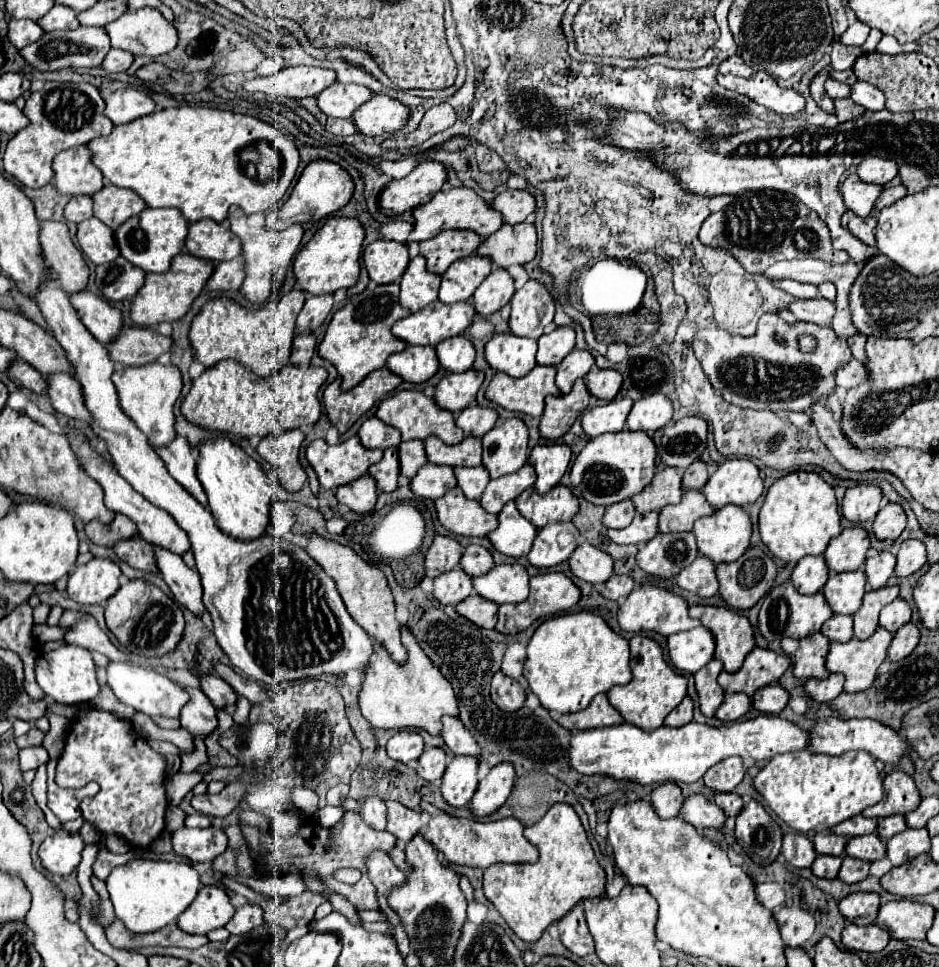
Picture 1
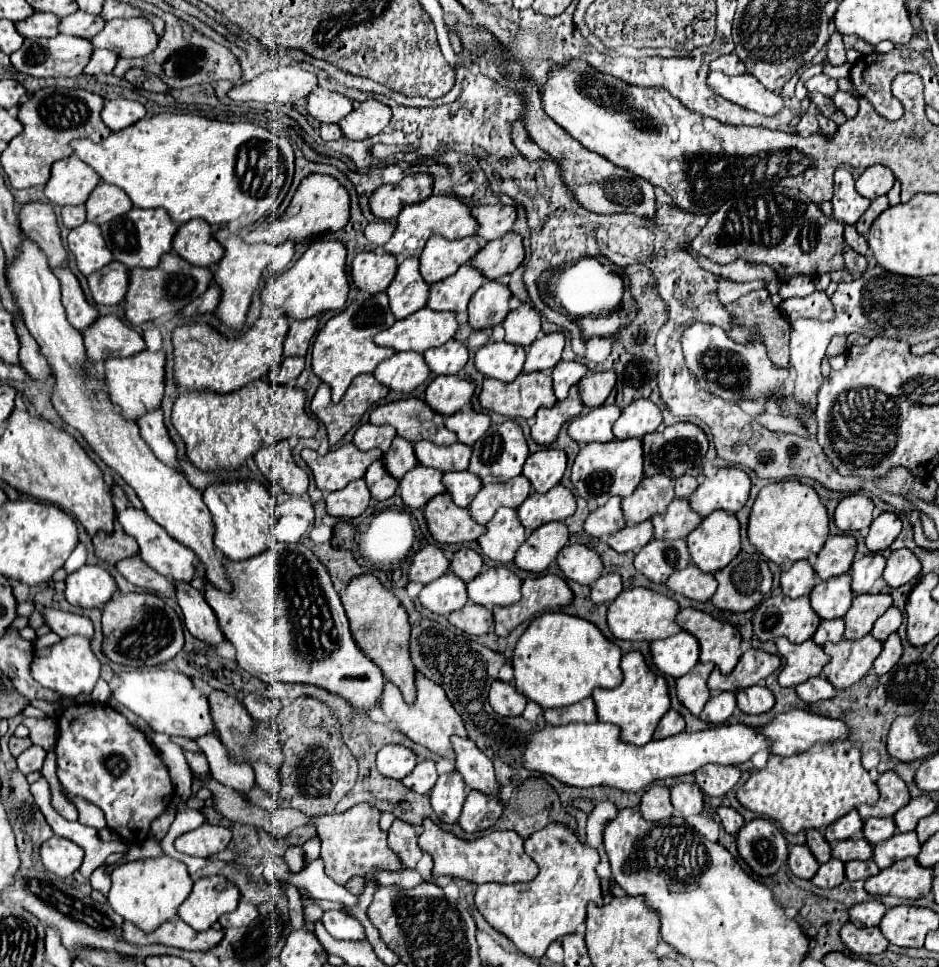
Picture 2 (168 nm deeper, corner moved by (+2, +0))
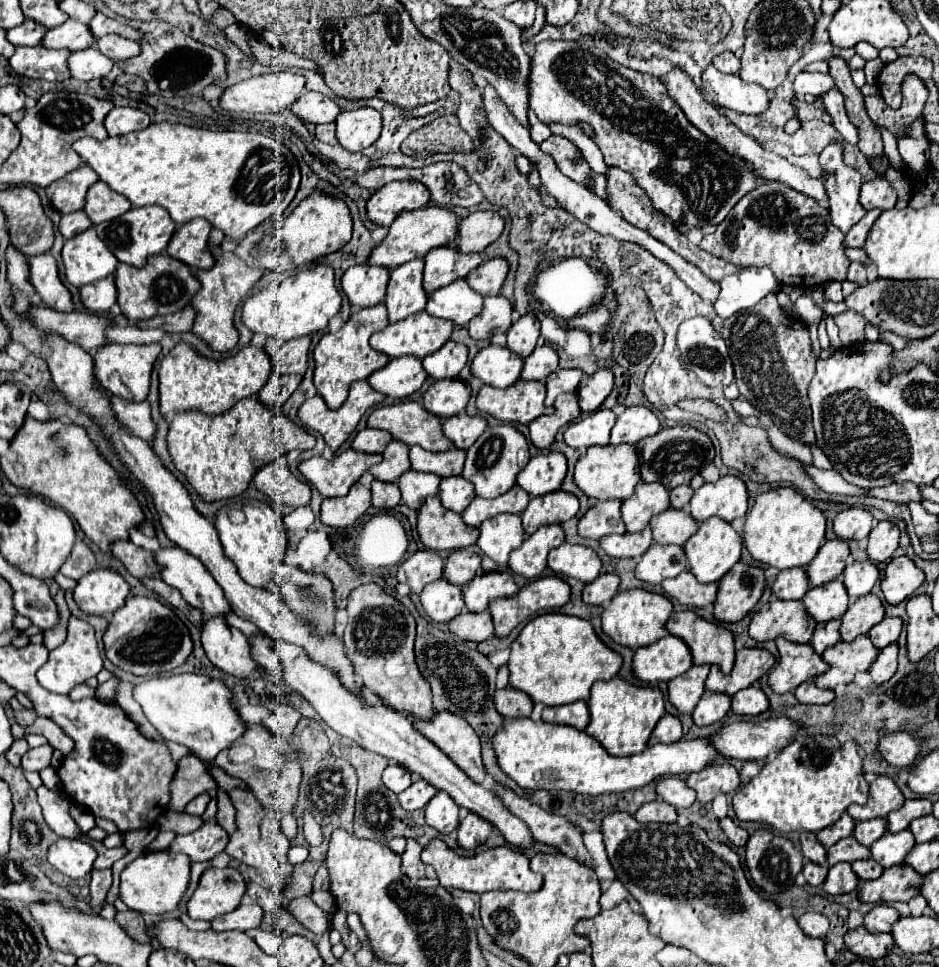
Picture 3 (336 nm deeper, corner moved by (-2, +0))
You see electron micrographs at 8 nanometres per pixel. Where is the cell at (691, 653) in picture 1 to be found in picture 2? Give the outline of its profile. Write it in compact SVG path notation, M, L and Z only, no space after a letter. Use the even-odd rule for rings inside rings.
M677 632L667 640L651 642L651 660L655 668L665 674L679 678L687 674L699 662L699 644L687 632Z

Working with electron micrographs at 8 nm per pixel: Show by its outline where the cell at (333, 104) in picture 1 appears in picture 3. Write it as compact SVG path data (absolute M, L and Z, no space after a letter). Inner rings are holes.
M303 92L301 98L293 104L295 114L297 110L301 120L313 124L335 122L335 118L341 114L341 106L333 98L327 98L325 94L319 92Z

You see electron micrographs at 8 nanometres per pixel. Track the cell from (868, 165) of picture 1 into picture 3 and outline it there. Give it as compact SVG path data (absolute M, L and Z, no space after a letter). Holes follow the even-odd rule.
M879 176L875 180L863 182L859 202L863 204L865 210L871 210L871 208L889 210L897 202L897 192L891 188L891 184L883 176Z

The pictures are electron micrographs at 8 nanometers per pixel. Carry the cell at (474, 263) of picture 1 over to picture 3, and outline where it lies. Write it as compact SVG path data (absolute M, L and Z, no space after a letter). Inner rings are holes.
M459 278L439 290L435 290L429 296L429 302L425 310L431 316L451 320L459 326L465 326L471 318L475 318L481 312L483 296L475 294L471 286L467 286L465 278Z

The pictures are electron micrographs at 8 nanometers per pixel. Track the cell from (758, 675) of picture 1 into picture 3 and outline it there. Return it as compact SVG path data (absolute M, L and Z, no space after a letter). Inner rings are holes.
M741 648L737 652L737 660L731 674L723 674L717 666L711 666L705 688L733 696L735 692L749 688L773 666L775 666L775 656L771 652L763 648Z

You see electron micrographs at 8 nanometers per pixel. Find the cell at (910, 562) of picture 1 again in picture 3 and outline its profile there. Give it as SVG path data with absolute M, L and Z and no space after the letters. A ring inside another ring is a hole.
M907 556L893 558L881 578L881 590L889 604L899 604L909 598L923 584L923 570Z

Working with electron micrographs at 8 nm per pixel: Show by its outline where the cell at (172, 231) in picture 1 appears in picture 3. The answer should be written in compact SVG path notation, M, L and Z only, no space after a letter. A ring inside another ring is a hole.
M145 206L145 208L131 208L123 216L97 224L95 230L119 262L139 268L139 266L145 266L149 256L159 254L167 248L171 234L175 230L175 222L171 222L171 216L167 214L167 210L163 210L159 206Z

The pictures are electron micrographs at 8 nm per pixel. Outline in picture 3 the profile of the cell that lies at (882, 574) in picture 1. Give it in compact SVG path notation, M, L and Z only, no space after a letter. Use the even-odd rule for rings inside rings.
M867 560L867 562L853 562L851 566L845 568L845 588L851 596L851 600L865 596L871 592L871 588L875 586L875 582L879 580L879 568Z

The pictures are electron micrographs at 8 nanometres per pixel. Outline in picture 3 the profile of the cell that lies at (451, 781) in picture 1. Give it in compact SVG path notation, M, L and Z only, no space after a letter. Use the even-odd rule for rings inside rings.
M439 790L425 806L425 820L441 834L451 834L461 822L461 808L455 806L455 802L451 802L443 790Z

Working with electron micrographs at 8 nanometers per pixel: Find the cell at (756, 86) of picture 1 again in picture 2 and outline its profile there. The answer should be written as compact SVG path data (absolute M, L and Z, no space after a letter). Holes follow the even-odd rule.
M709 72L707 86L721 98L757 114L773 116L783 108L781 96L759 86L759 82L755 82L755 78L751 78L749 74L727 76L723 72Z

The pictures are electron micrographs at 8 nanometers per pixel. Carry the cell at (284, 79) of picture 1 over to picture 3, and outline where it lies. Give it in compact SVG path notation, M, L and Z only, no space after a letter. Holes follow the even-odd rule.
M279 70L279 72L271 72L271 74L259 74L253 76L249 80L243 80L239 84L229 86L223 96L221 96L221 108L229 110L229 112L281 112L285 108L289 108L295 98L299 98L299 94L305 90L305 78L297 72L289 72L289 70Z

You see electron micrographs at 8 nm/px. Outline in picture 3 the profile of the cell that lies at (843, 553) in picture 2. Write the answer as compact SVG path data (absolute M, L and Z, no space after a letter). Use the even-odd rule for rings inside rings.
M839 538L827 540L819 548L815 560L807 568L811 586L819 586L819 584L831 582L837 576L841 576L845 570L845 560L849 554L851 552L849 552L849 546L845 540L839 540Z

